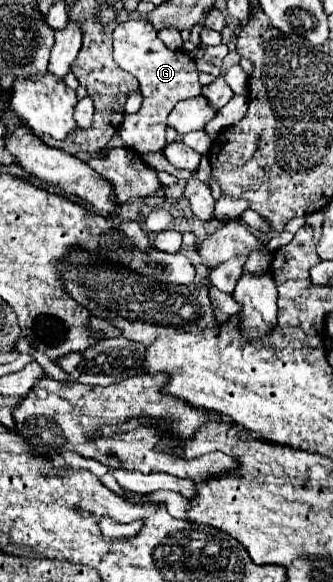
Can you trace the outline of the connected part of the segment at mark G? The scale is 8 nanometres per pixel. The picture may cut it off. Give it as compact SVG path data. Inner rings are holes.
M134 18L118 24L114 30L114 60L122 70L138 78L144 98L140 110L122 122L120 136L124 144L138 154L162 150L166 146L166 118L170 110L176 106L176 102L198 96L202 88L192 56L182 50L168 50L148 20Z

